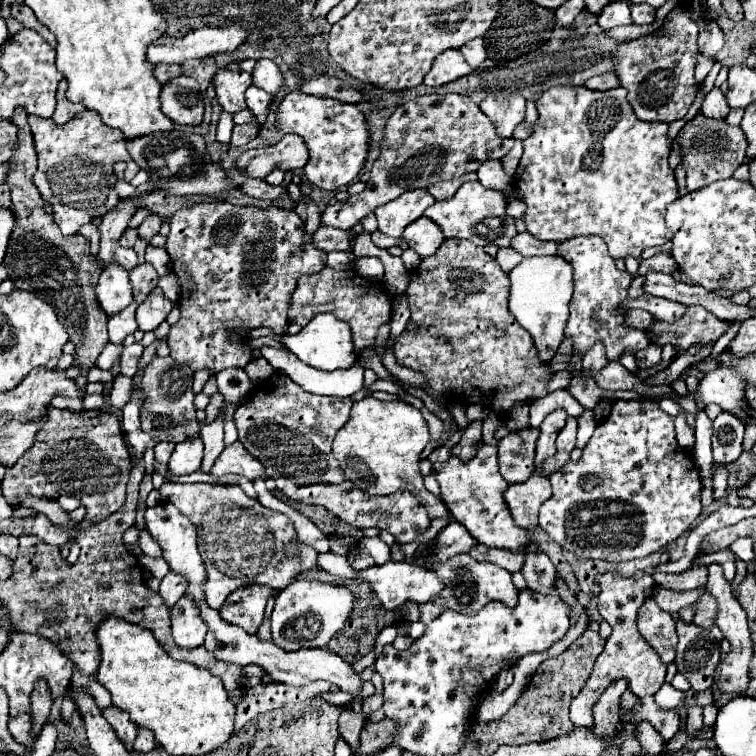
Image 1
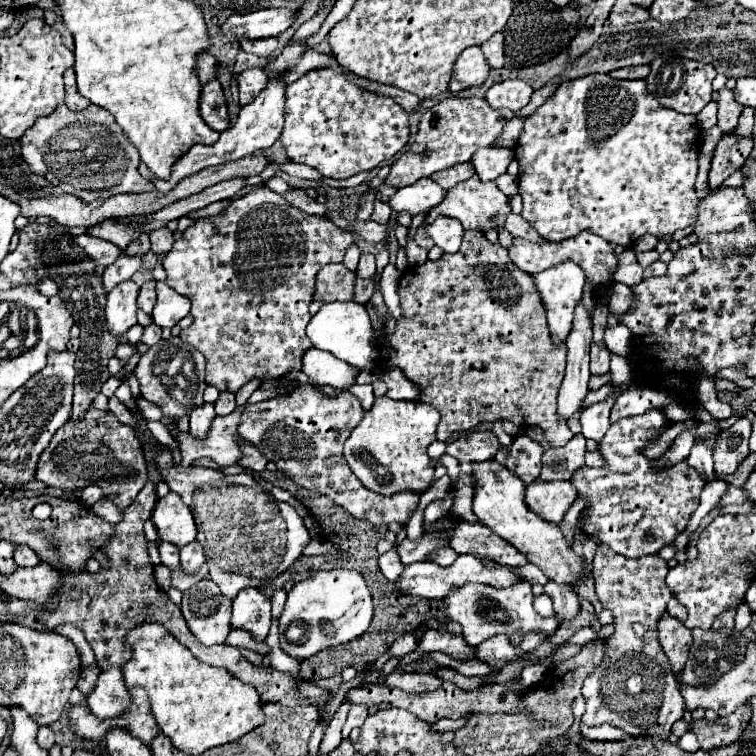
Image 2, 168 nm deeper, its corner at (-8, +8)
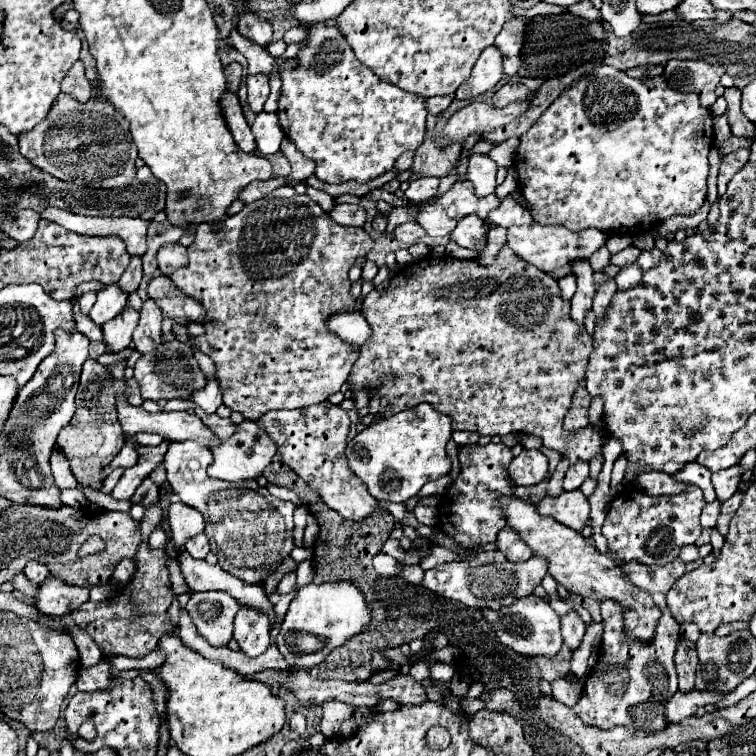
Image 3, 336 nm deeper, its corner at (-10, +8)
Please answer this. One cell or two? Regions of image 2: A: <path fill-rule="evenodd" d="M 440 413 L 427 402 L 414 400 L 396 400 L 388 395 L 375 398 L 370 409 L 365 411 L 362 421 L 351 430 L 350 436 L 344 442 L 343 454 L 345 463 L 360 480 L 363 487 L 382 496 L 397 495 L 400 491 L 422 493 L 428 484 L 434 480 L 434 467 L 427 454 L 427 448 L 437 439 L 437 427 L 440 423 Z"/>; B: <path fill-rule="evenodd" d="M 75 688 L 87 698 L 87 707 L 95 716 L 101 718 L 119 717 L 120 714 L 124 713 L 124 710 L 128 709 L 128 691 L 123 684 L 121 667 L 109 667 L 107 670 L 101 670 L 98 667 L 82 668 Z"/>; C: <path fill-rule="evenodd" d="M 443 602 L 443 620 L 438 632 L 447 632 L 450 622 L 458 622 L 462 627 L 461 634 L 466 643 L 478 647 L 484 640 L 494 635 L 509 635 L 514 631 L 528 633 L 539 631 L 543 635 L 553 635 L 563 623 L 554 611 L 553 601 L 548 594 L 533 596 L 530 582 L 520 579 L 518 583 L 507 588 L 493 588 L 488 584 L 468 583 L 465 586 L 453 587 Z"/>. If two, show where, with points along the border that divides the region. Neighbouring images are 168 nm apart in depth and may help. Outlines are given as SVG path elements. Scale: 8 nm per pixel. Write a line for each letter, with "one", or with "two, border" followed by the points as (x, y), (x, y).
A: one
B: two, border (101, 670), (94, 687), (86, 697)
C: two, border (535, 596), (532, 599), (532, 606), (541, 615), (551, 616), (559, 626)

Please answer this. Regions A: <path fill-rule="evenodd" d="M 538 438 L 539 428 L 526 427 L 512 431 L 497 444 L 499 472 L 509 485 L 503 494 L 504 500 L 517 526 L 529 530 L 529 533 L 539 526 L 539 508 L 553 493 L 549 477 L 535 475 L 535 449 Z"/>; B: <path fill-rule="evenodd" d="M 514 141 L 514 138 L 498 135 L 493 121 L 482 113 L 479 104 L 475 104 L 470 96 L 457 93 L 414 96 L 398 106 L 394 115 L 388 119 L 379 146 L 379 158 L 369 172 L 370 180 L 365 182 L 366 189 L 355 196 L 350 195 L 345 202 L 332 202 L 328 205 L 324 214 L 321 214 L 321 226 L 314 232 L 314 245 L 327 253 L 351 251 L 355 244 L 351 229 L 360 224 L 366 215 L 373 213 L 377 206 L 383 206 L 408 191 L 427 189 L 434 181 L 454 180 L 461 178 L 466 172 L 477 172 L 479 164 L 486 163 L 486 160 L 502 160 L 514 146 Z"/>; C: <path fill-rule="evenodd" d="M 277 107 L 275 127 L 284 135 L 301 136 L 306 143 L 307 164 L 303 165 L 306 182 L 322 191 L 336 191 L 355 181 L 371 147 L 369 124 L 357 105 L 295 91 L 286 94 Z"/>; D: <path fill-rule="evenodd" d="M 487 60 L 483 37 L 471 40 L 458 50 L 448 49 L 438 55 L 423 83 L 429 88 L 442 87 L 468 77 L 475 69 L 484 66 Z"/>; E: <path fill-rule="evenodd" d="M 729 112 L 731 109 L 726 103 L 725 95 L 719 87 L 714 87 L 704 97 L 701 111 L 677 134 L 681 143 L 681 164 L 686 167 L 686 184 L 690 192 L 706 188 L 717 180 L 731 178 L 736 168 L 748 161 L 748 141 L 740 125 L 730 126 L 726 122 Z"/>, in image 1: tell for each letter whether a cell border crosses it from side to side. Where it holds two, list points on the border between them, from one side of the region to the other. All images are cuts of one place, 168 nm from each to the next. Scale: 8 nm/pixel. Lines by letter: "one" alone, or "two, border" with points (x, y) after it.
A: two, border (534, 473), (522, 483), (509, 485)
B: two, border (321, 225), (332, 225), (350, 230)
C: one
D: two, border (459, 48), (459, 52), (465, 61), (475, 68)
E: two, border (700, 113), (710, 118), (725, 119)

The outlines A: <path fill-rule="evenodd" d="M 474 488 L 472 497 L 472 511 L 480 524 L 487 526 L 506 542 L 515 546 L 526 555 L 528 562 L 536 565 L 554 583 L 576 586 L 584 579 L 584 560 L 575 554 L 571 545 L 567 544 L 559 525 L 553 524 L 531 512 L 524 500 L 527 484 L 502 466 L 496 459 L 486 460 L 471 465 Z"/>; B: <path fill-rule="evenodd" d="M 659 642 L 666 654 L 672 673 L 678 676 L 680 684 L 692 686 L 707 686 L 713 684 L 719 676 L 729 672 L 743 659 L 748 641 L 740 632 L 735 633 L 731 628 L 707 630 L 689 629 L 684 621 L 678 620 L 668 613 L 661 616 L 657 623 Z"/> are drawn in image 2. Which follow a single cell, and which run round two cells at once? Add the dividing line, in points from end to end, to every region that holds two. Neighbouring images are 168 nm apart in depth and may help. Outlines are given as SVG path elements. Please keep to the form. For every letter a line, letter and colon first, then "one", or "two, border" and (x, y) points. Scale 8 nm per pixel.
A: one
B: two, border (691, 629), (692, 640), (678, 676)

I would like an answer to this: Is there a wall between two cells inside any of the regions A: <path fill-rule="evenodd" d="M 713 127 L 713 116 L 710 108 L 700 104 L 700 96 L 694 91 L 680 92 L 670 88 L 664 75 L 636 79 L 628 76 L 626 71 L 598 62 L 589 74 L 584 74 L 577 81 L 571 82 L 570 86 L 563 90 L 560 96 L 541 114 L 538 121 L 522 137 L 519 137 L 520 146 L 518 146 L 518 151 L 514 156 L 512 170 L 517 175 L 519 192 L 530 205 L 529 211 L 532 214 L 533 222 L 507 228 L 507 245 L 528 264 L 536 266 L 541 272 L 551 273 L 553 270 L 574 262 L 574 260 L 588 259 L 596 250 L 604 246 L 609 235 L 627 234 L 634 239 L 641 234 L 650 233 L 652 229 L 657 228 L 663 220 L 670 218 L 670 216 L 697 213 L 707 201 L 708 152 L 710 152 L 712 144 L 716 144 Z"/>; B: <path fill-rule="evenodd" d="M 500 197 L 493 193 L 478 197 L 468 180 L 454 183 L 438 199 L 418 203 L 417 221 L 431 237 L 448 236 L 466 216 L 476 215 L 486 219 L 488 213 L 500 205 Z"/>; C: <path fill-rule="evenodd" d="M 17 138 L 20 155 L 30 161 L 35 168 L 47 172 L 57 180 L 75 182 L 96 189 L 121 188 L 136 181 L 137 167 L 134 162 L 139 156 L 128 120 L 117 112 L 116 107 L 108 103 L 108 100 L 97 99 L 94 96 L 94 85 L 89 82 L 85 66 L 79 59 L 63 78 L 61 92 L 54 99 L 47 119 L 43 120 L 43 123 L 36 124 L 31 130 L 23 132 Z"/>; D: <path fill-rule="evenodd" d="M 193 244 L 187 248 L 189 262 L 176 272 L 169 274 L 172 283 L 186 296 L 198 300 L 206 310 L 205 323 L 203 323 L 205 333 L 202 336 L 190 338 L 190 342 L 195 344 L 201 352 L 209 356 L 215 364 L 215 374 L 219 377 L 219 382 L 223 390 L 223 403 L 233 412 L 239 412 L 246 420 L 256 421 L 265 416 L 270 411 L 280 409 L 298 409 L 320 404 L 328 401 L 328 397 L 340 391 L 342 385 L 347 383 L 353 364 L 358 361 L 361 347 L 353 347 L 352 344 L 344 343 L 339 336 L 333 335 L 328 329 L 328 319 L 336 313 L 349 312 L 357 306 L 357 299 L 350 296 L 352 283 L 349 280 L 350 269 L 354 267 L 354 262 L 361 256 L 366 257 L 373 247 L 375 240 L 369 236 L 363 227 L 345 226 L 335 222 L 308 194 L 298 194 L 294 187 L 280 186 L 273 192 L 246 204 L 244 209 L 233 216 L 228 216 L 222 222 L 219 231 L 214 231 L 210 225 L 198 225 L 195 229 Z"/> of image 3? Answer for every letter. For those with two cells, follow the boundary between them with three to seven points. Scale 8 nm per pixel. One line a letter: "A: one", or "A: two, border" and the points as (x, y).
A: two, border (533, 221), (547, 225), (561, 224), (573, 231), (592, 226), (604, 231), (608, 235)
B: one
C: two, border (61, 91), (75, 96), (82, 102), (93, 96)
D: one

